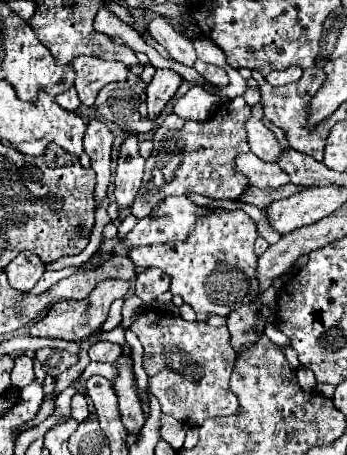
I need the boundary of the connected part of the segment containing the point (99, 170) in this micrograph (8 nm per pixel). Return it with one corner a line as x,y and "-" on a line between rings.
91,119
87,125
87,133
83,139
85,153
91,159
91,169
97,173
95,179
95,207
107,197
107,187
111,179
111,145
113,145
113,135
109,127
101,119

